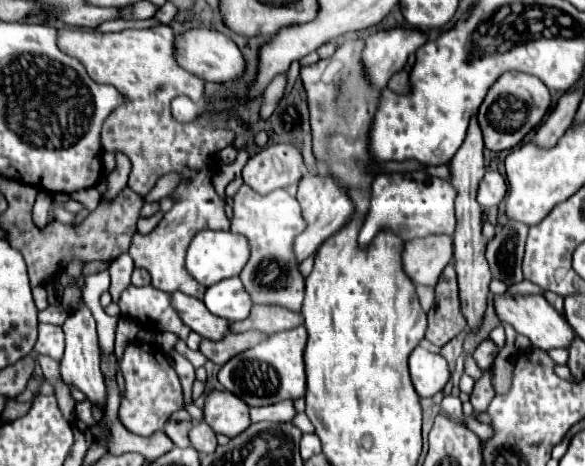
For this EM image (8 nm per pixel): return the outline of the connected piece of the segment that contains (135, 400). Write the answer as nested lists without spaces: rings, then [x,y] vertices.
[[[133,341],[125,347],[123,357],[119,361],[121,375],[125,379],[125,393],[121,397],[119,421],[135,435],[151,435],[163,429],[165,421],[171,413],[183,407],[183,391],[175,369],[171,367],[167,355],[155,347],[145,345],[141,341]]]

